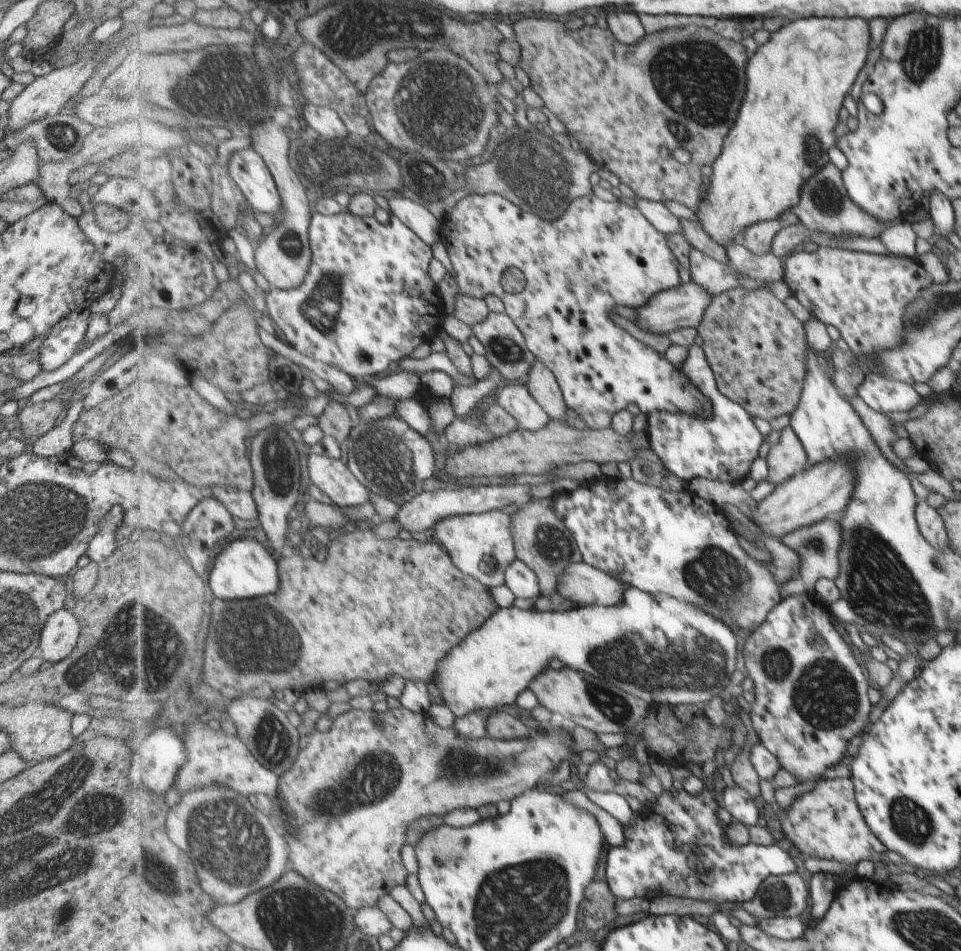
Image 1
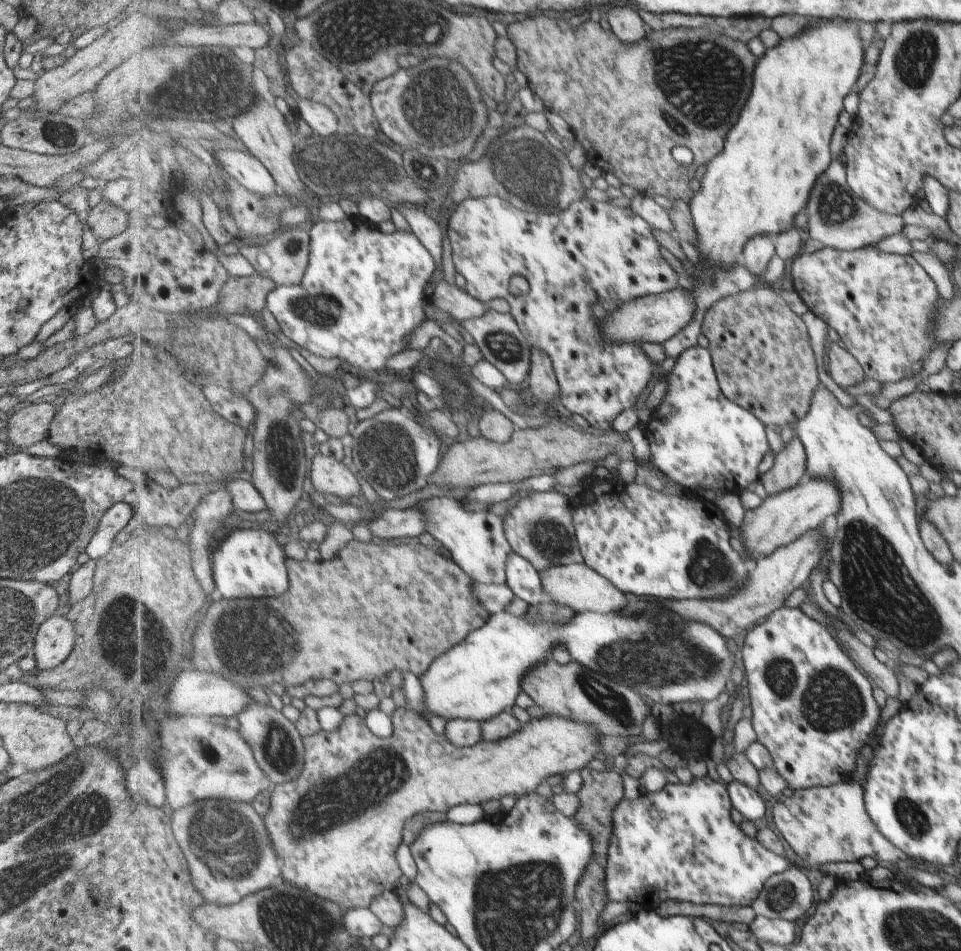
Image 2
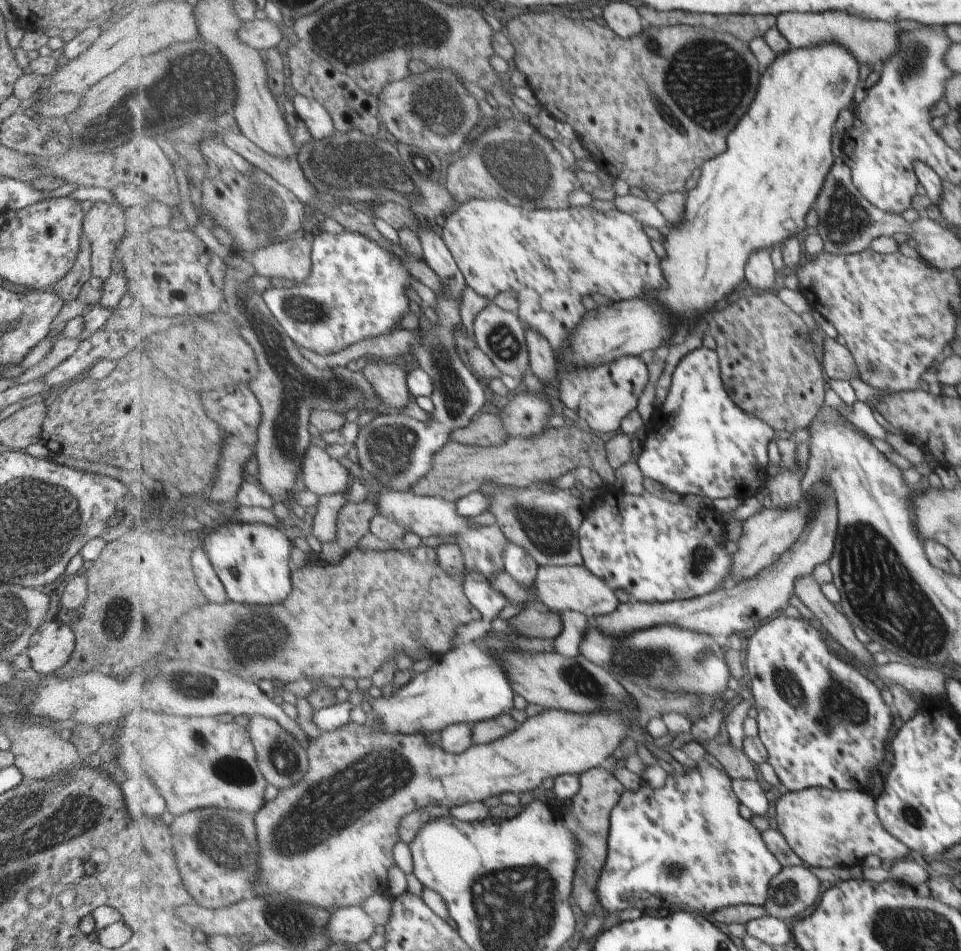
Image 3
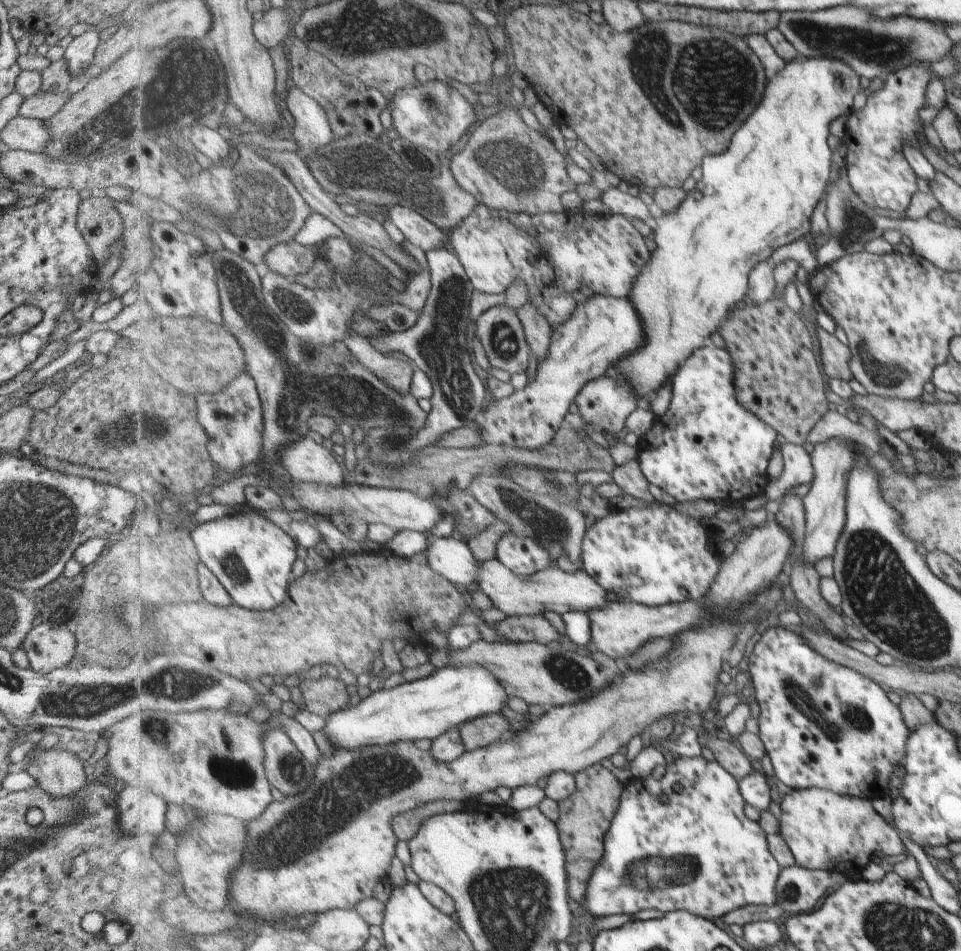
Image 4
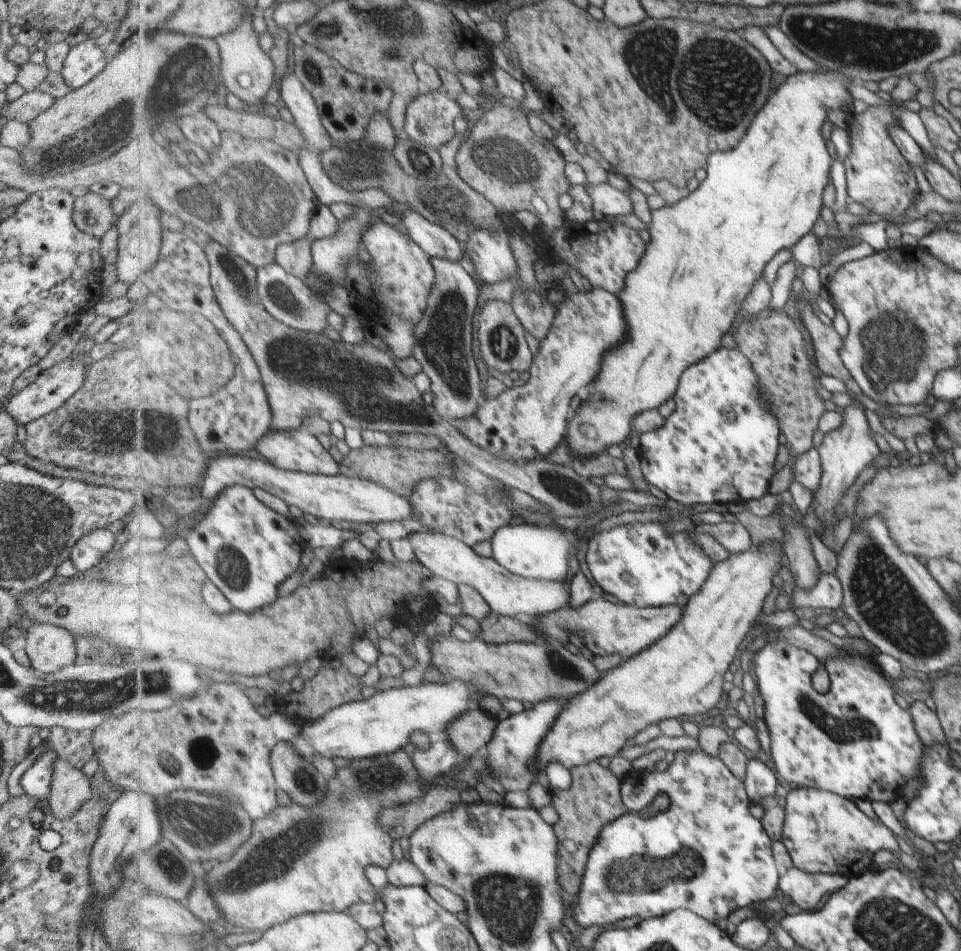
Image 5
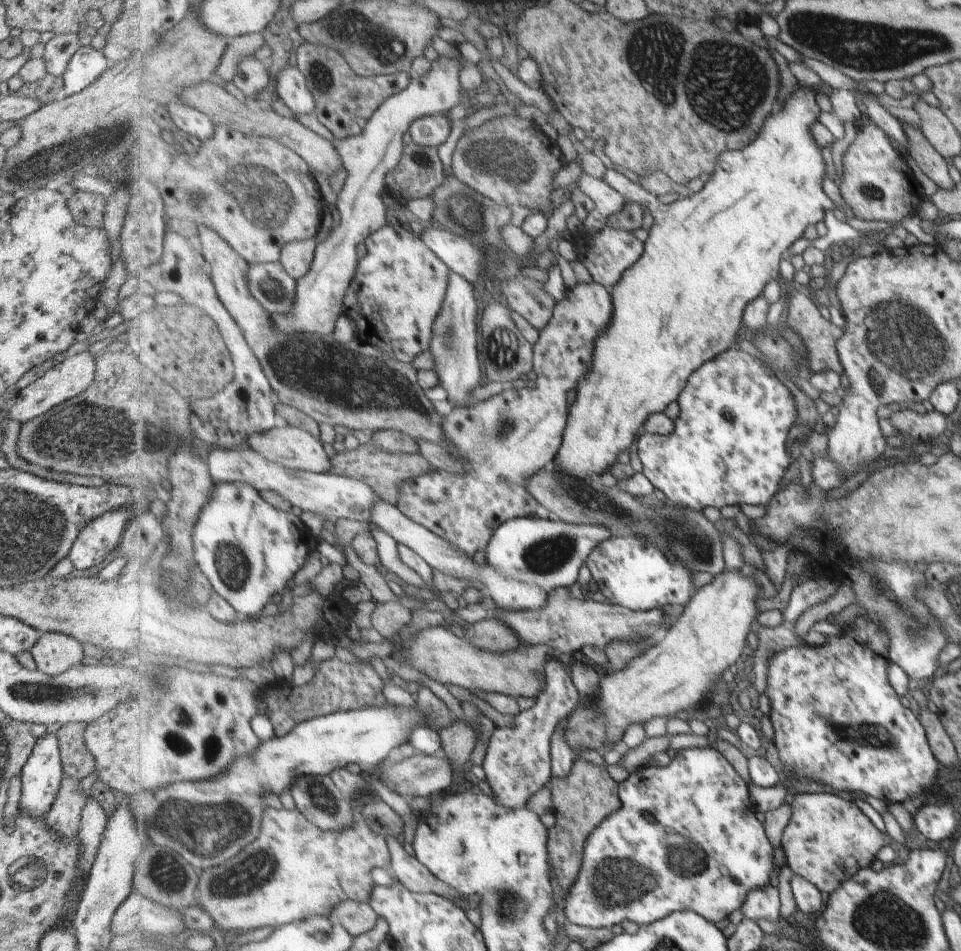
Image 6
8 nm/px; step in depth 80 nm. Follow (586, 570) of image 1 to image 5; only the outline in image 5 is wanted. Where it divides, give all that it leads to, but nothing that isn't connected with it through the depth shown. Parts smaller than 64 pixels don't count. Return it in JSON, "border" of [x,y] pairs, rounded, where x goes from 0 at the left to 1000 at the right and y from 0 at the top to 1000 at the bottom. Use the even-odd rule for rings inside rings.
{"border":[[[438,558],[427,560],[430,573],[437,591],[452,605],[460,606],[477,614],[494,617],[510,635],[512,642],[530,649],[560,650],[567,646],[590,638],[595,629],[589,614],[584,612],[549,609],[535,604],[522,595],[514,586],[504,587],[495,578],[478,566],[458,558]]]}

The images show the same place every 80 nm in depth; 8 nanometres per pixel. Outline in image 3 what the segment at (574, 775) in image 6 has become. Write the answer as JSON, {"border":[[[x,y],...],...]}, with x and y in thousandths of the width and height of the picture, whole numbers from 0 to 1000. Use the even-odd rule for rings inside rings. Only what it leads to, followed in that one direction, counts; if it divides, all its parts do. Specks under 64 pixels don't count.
{"border":[[[634,804],[618,807],[605,814],[604,833],[589,848],[587,864],[605,886],[602,910],[600,911],[597,944],[611,963],[624,961],[629,955],[621,938],[627,915],[634,903],[634,881],[636,878],[636,860],[639,851],[645,845],[651,825],[637,812]]]}

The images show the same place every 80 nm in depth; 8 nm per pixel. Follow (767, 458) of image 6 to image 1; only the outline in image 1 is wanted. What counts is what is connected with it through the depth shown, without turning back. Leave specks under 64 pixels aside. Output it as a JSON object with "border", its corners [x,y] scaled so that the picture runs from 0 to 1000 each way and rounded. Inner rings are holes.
{"border":[[[733,364],[718,366],[710,384],[716,400],[726,406],[743,425],[743,437],[734,443],[714,433],[683,433],[675,437],[674,456],[683,477],[696,494],[707,503],[720,505],[732,502],[751,507],[772,508],[783,497],[783,490],[791,479],[797,460],[787,448],[781,433],[761,421],[748,408],[748,402]]]}

